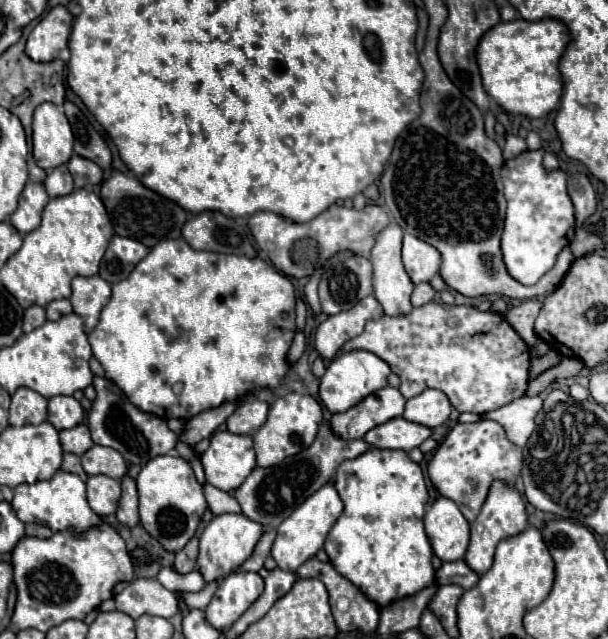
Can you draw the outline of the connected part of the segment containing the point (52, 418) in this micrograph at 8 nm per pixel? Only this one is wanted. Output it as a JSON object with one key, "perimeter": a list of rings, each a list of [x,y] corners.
{"perimeter":[[[57,395],[49,399],[49,415],[47,421],[55,427],[55,429],[71,429],[79,423],[83,423],[85,419],[85,411],[81,407],[81,403],[75,397],[65,397],[65,395]]]}

